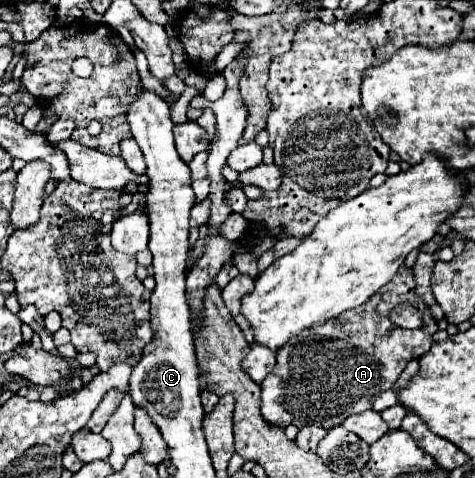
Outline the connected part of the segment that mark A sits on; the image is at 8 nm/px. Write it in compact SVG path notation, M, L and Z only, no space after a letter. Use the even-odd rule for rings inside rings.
M402 269L388 285L384 285L378 293L374 293L374 297L370 297L362 307L346 311L344 315L330 319L322 325L314 325L306 331L302 331L298 337L290 339L286 345L282 345L282 349L278 349L276 353L276 365L272 369L272 373L266 377L266 381L262 381L262 417L266 423L274 425L274 427L288 427L288 425L296 425L296 427L304 427L304 425L320 425L320 427L336 427L340 425L346 417L362 413L366 409L372 409L374 399L388 391L396 379L400 377L400 373L404 371L404 367L408 365L408 361L422 357L430 345L432 345L432 335L438 331L438 323L432 317L432 313L428 311L426 303L414 293L414 275L412 271L408 273L406 269ZM400 303L412 303L420 309L426 327L424 329L398 329L390 319L388 313L394 305Z

